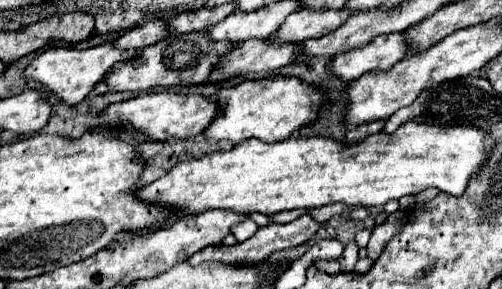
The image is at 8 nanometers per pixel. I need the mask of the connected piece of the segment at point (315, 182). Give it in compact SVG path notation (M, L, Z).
M406 121L400 129L396 129L392 135L380 131L380 133L374 133L374 135L368 135L366 139L358 141L358 143L344 143L344 141L338 141L334 137L290 137L290 139L284 139L284 141L278 141L278 143L264 143L260 139L248 139L248 141L242 141L238 145L234 145L230 151L212 151L200 159L190 159L186 163L180 163L176 165L174 169L170 169L168 175L160 177L158 181L142 187L138 191L138 197L142 201L148 201L148 203L162 203L162 205L170 205L174 209L178 209L178 217L184 217L184 215L190 215L190 213L202 213L202 211L208 211L208 209L232 209L234 213L238 211L258 211L258 213L264 213L264 215L274 215L278 211L288 211L288 209L312 209L312 207L322 207L322 205L330 205L330 203L344 203L348 207L370 207L370 205L384 205L388 199L400 199L404 195L416 195L428 187L438 187L440 191L444 193L450 193L454 197L460 197L470 181L470 175L476 173L482 163L486 161L486 155L484 155L484 135L486 131L480 131L480 129L474 129L474 127L462 127L462 125L454 125L454 127L436 127L436 125L426 125L426 123L416 123L416 121Z

